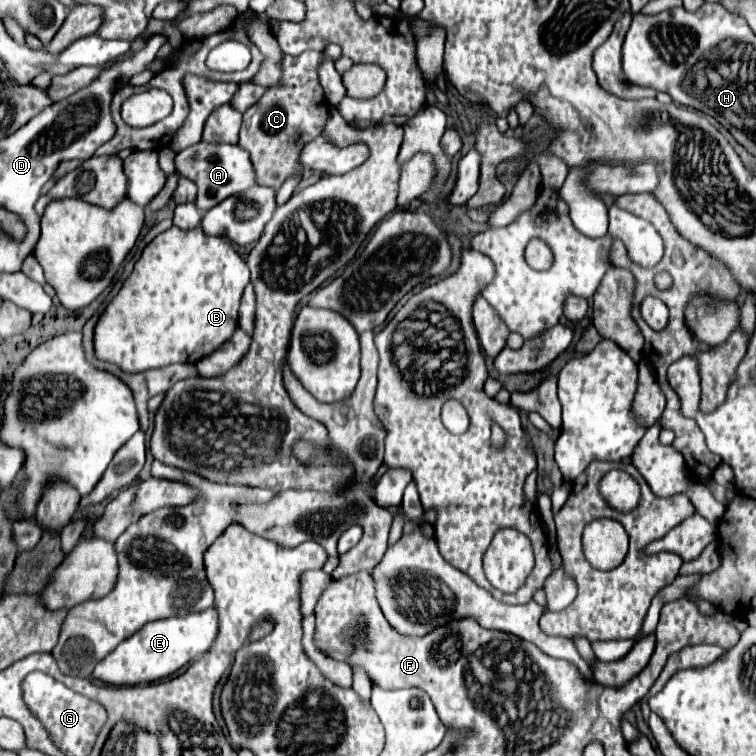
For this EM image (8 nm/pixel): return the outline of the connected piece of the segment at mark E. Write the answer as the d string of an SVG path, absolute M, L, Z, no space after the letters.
M214 606L206 608L204 612L148 622L136 634L120 642L116 650L108 654L108 658L100 660L92 676L116 686L158 682L166 676L172 676L180 668L184 668L188 662L200 660L200 656L204 656L210 650L212 642L216 640L216 632L218 632L218 618L216 618Z

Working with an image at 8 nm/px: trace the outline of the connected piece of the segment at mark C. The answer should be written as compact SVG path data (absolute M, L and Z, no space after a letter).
M320 52L284 56L280 82L276 86L270 86L264 96L244 112L240 146L250 154L256 182L262 186L280 188L290 174L302 172L302 164L298 158L300 150L322 132L324 120L328 116L328 106L316 74L318 64Z

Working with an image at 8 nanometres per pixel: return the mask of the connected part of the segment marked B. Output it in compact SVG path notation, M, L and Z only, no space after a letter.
M200 226L192 230L170 230L158 234L134 264L132 274L122 284L122 290L106 306L94 330L96 354L104 362L114 362L126 372L144 372L170 364L192 364L216 352L232 338L238 328L238 308L244 286L250 282L250 272L242 256L228 240L208 236Z

